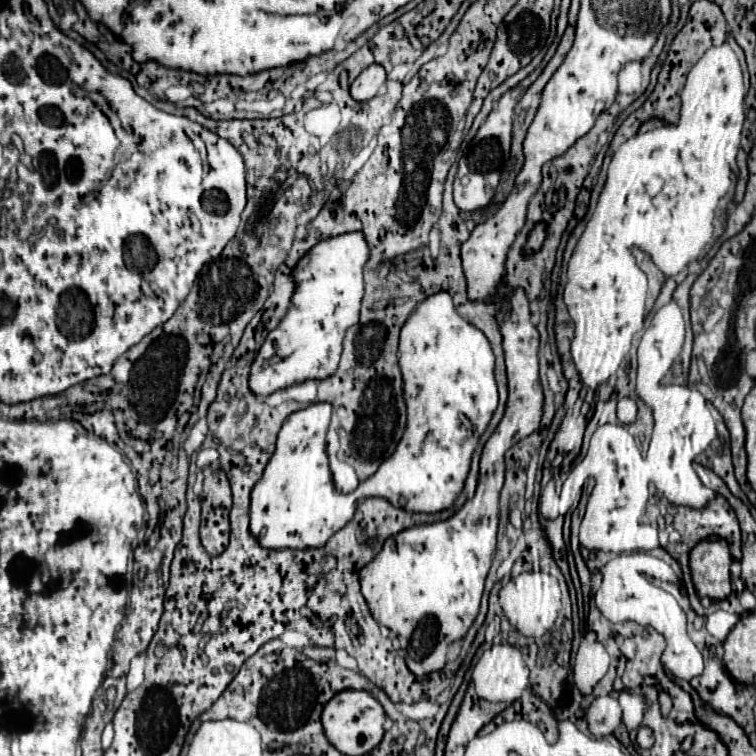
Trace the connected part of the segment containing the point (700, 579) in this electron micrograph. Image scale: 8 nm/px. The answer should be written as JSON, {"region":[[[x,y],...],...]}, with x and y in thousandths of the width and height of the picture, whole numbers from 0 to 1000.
{"region":[[[930,714],[911,735],[917,772],[925,788],[940,794],[959,794],[967,786],[964,749],[970,738],[959,714]]]}

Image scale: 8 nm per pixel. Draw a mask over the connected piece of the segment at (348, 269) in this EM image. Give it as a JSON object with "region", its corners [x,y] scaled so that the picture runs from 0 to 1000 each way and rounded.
{"region":[[[464,307],[422,320],[417,331],[390,352],[388,365],[393,370],[393,384],[388,407],[351,447],[332,481],[329,513],[337,524],[356,524],[406,500],[435,500],[443,495],[456,439],[462,431],[475,426],[480,352],[485,347],[485,336],[488,331],[480,307]]]}

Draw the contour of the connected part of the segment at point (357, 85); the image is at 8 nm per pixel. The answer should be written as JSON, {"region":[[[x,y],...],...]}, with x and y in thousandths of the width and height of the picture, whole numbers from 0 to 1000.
{"region":[[[491,85],[488,90],[483,90],[464,111],[464,127],[475,135],[491,132],[499,119],[504,116],[504,111],[509,108],[509,93],[501,85]]]}

